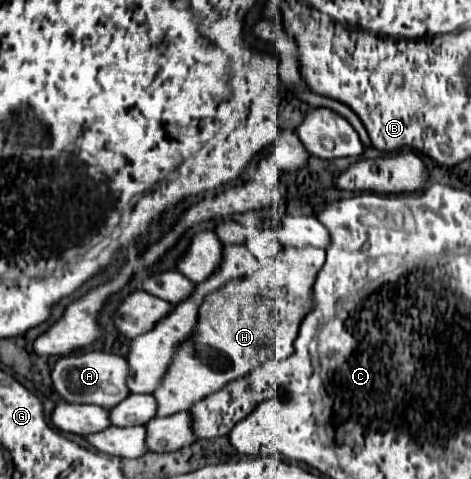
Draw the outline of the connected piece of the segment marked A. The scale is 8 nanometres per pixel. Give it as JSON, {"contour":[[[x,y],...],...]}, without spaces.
{"contour":[[[104,351],[72,353],[60,357],[52,367],[54,387],[64,401],[80,403],[80,405],[100,405],[104,409],[116,407],[120,401],[124,401],[130,395],[126,379],[128,379],[128,361],[124,357]]]}

